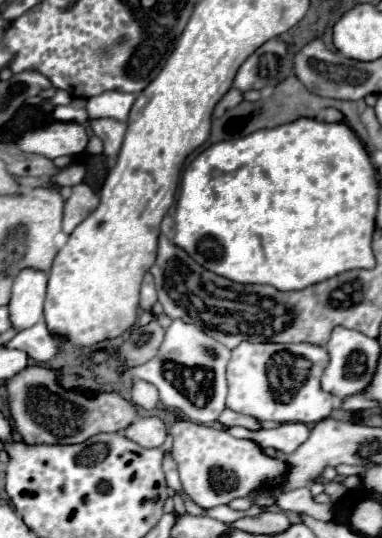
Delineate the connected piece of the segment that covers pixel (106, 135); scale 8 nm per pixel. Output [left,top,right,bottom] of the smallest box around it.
[89,118,127,158]

